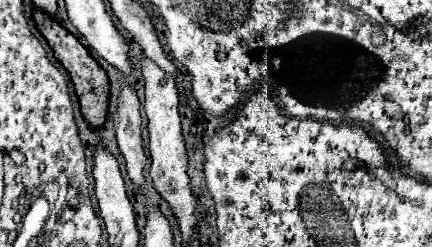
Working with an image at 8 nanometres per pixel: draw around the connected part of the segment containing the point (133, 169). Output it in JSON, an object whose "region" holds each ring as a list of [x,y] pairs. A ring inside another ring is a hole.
{"region":[[[123,87],[119,95],[119,125],[117,125],[117,143],[119,149],[127,161],[125,169],[131,179],[131,183],[141,189],[145,183],[143,167],[147,163],[143,145],[141,145],[141,111],[139,111],[139,99],[137,93],[131,87]]]}

